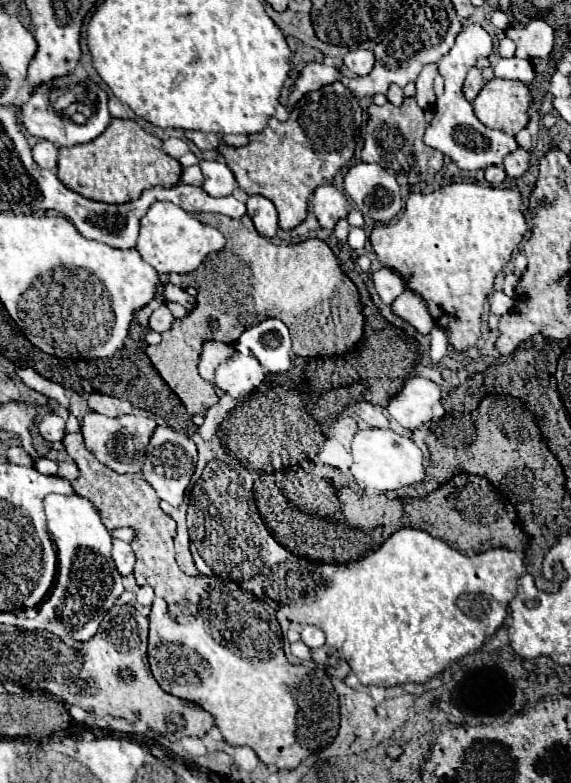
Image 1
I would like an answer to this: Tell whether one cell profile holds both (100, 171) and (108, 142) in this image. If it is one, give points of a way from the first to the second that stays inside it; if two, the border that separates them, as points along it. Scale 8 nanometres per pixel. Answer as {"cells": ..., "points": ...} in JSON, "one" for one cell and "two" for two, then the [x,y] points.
{"cells":"one","points":[[100,156]]}

